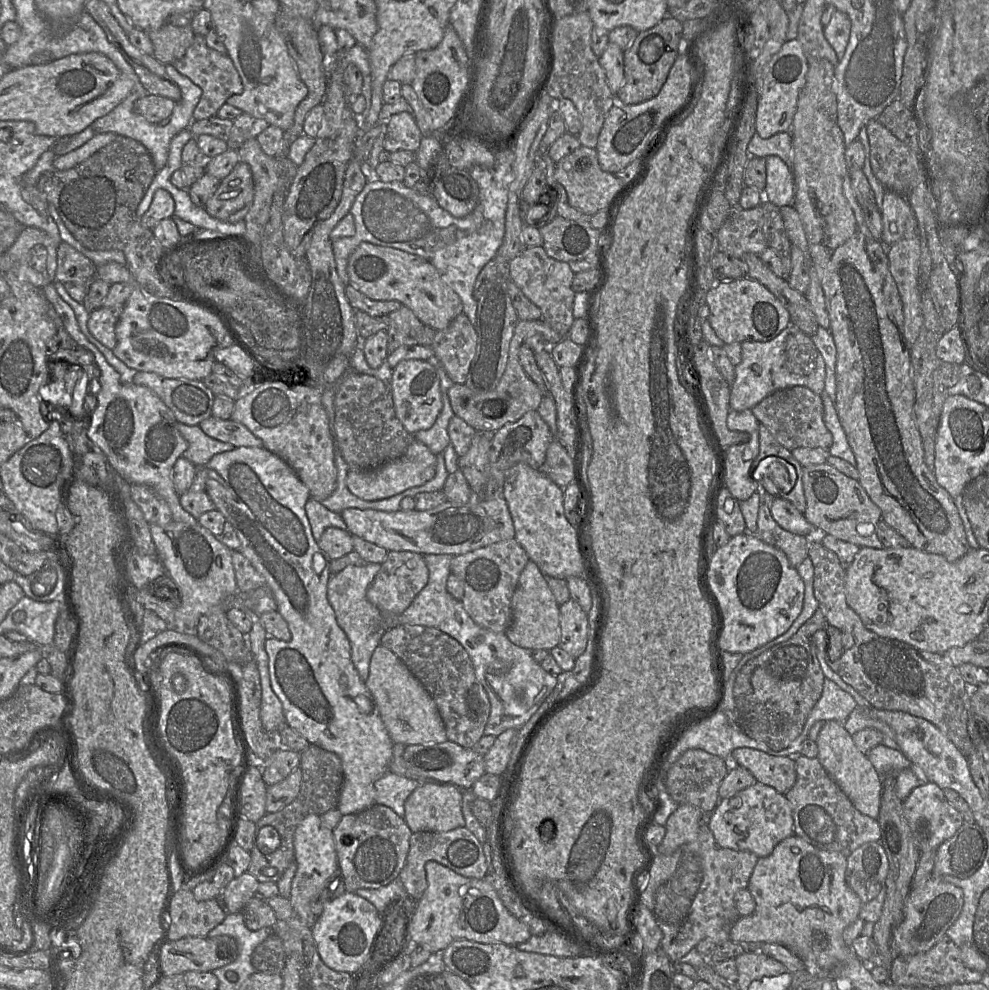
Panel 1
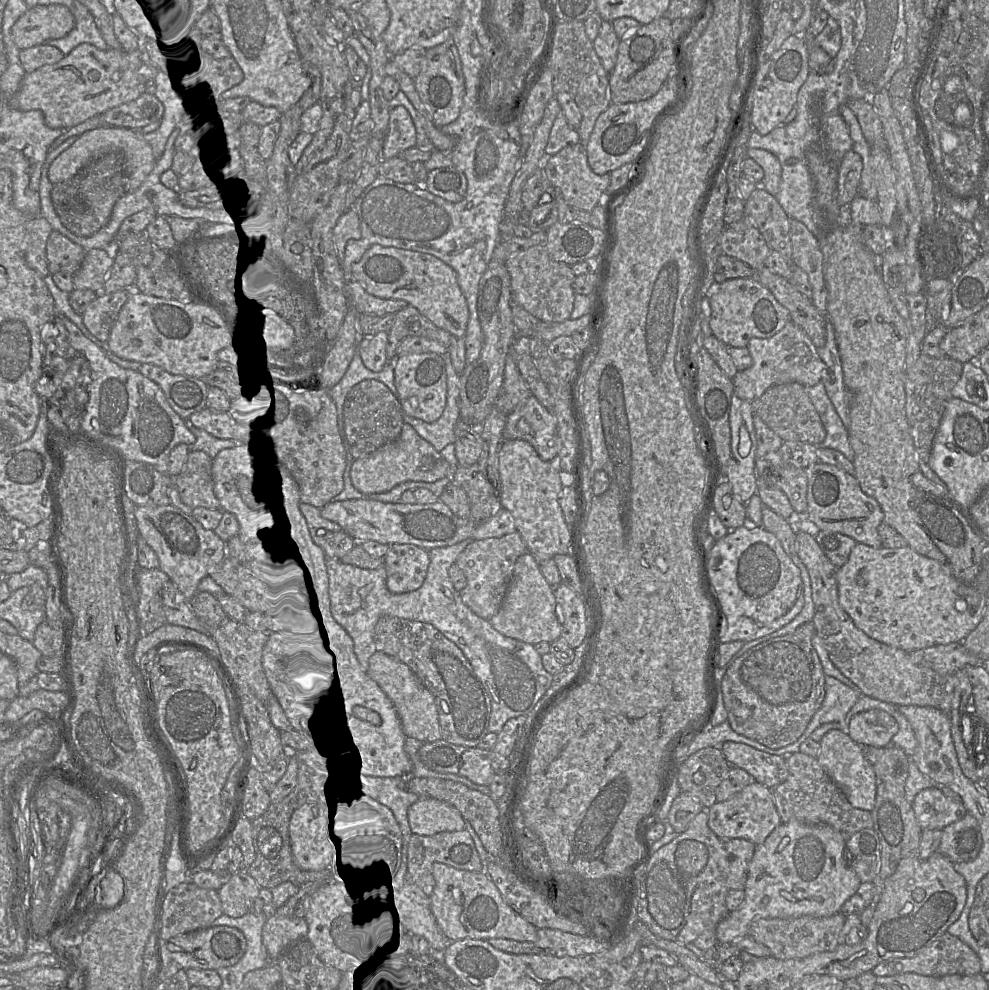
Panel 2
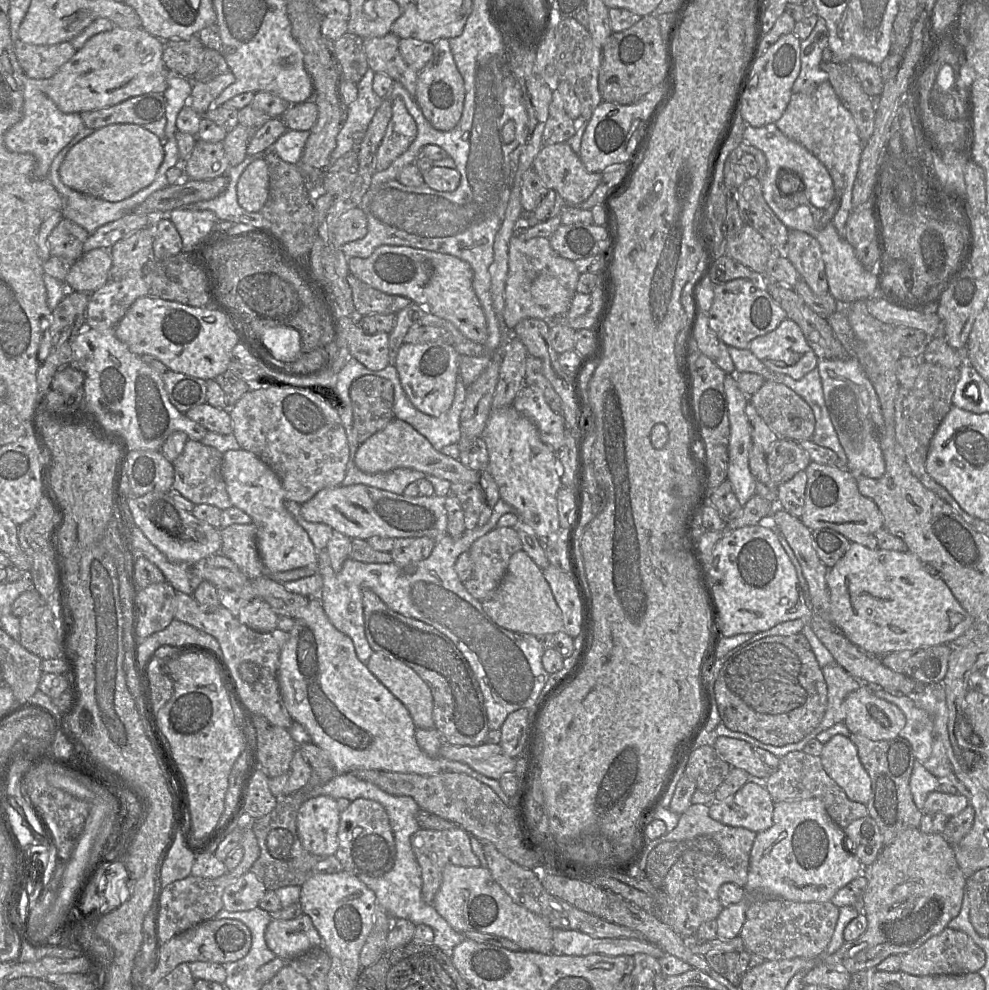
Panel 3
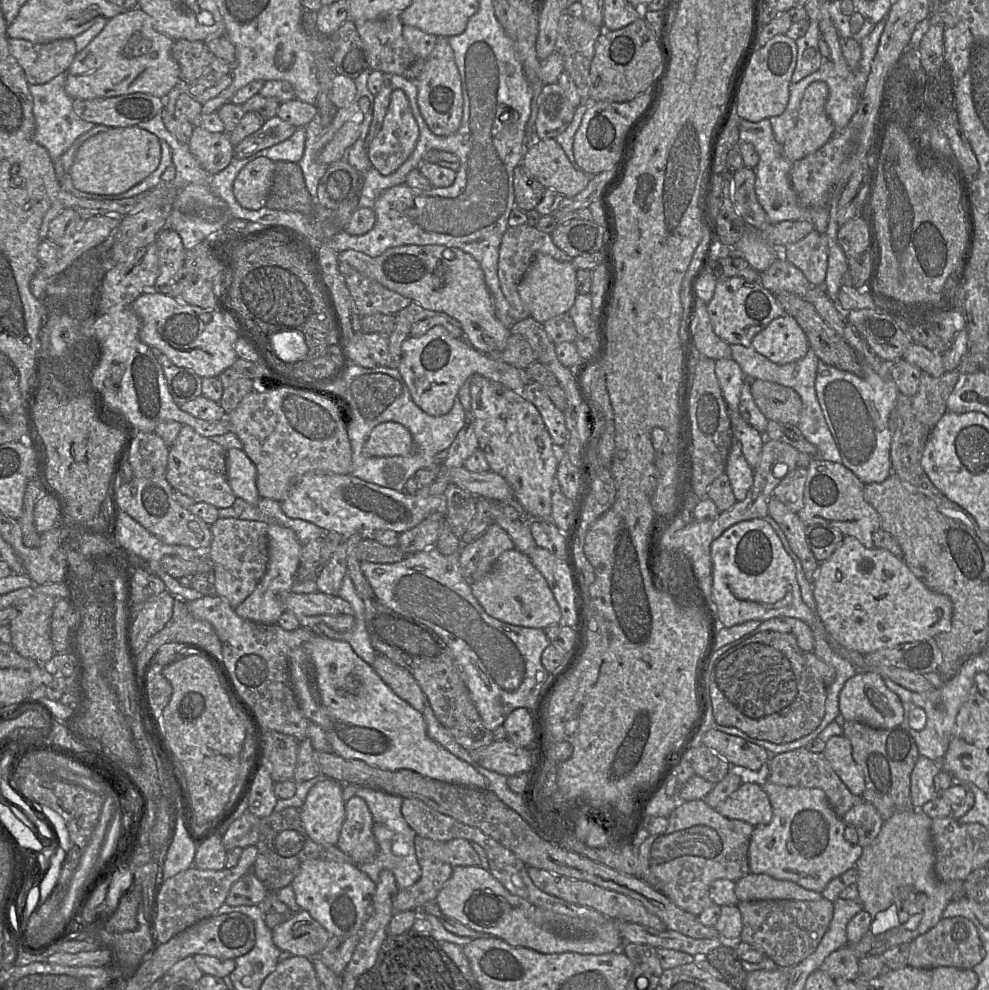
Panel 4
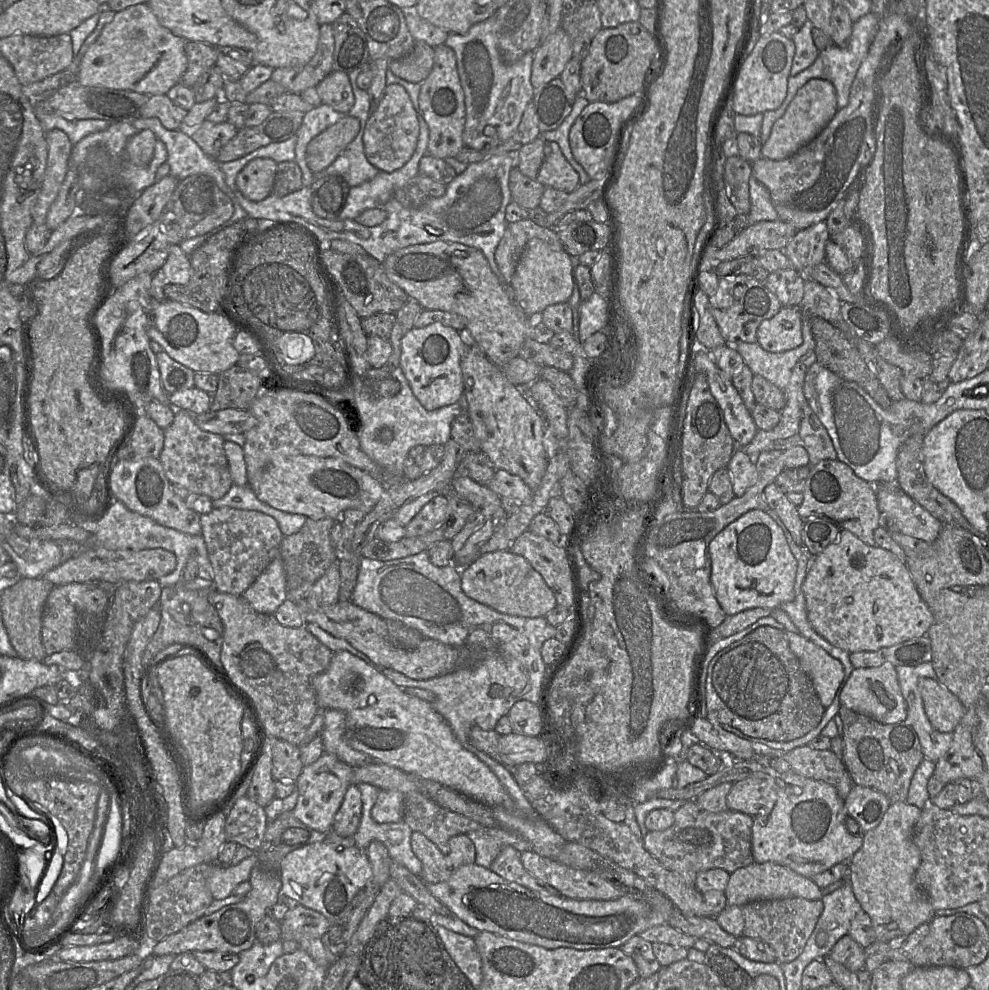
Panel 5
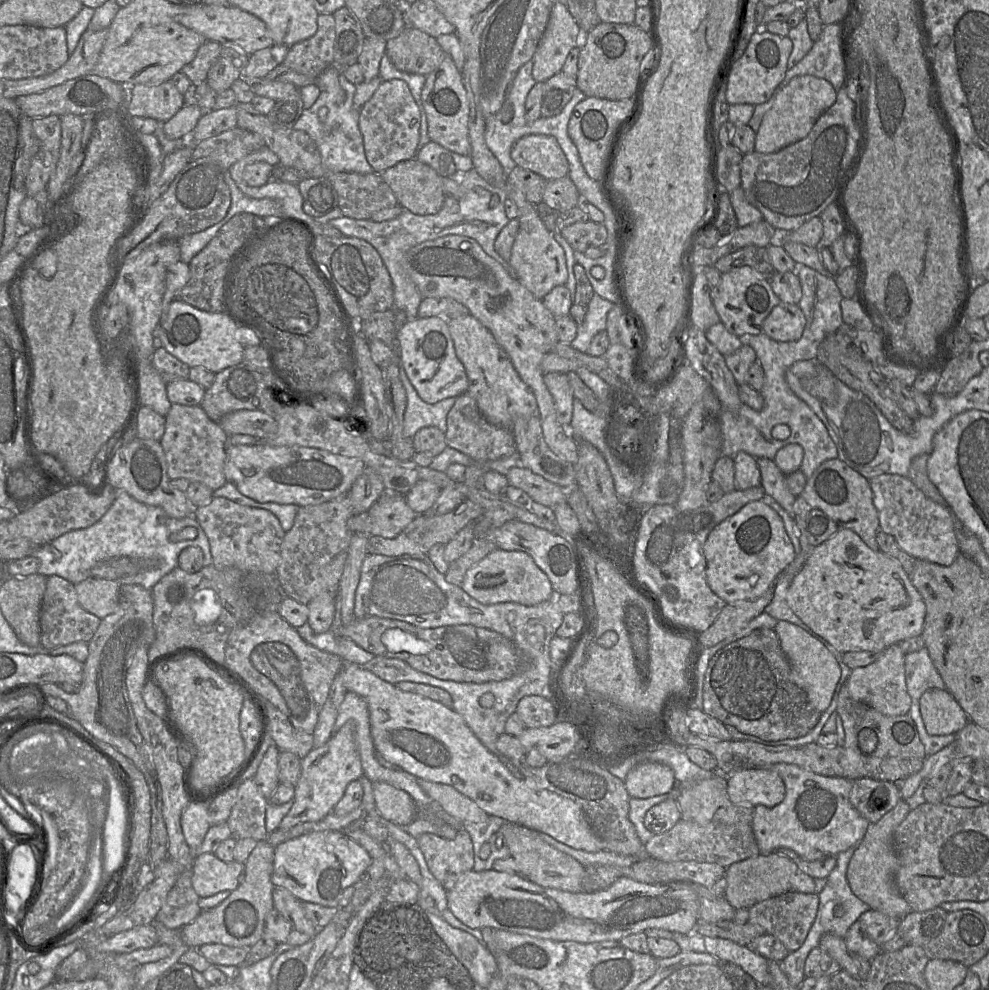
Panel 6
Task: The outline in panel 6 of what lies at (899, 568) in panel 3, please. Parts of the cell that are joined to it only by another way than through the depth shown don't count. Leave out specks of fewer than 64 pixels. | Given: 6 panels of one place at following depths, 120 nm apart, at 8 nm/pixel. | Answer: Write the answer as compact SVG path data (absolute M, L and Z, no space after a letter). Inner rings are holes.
M839 529L831 538L811 549L788 589L787 603L805 625L842 654L881 653L906 639L921 636L926 617L925 602L900 562L880 550L871 550L856 533L847 529Z

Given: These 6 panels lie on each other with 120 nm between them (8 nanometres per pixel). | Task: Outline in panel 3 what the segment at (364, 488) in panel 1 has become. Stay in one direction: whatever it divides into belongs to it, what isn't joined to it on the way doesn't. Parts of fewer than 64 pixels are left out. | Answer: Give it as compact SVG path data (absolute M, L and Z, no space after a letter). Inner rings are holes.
M394 418L387 426L370 436L357 449L356 467L364 473L386 473L397 468L408 468L448 480L451 483L475 483L480 480L480 473L465 467L459 460L437 451L431 443L409 423Z

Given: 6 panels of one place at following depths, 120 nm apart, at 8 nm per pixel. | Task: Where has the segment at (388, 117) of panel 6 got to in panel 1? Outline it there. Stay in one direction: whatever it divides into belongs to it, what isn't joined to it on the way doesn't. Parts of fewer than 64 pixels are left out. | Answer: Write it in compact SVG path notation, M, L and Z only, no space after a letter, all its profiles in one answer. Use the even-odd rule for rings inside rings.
M400 112L393 114L385 126L383 148L386 153L398 150L416 152L422 134L412 114Z

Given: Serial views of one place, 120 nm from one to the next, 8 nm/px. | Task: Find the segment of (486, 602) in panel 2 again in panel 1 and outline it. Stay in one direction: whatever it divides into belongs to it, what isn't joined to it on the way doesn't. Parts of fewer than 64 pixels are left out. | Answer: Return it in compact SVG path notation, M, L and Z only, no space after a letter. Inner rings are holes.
M514 538L452 558L451 574L454 574L464 587L461 602L478 626L496 633L505 633L509 628L512 622L511 599L519 576L528 561L526 551Z

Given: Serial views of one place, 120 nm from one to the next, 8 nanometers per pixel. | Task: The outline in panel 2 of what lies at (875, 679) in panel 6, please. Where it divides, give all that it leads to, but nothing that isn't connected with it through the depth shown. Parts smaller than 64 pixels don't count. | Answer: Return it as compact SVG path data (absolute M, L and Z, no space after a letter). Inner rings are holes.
M880 709L857 713L850 719L848 727L851 739L861 746L891 745L893 736L899 731L896 720Z

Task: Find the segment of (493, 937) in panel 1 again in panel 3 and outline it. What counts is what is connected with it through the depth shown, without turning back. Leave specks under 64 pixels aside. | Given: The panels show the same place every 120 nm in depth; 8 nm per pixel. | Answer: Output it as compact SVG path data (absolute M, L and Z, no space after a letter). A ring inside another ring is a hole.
M446 865L442 872L442 882L432 901L437 913L458 933L476 931L506 938L516 943L522 951L533 951L553 955L553 931L541 917L516 904L497 884L488 868Z

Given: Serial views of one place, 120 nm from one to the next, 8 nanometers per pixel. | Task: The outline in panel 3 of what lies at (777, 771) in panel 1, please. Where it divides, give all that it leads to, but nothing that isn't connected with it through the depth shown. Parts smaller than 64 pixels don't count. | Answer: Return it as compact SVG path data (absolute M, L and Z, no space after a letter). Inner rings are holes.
M719 736L713 746L731 768L745 770L751 779L765 781L779 765L780 758L744 740Z

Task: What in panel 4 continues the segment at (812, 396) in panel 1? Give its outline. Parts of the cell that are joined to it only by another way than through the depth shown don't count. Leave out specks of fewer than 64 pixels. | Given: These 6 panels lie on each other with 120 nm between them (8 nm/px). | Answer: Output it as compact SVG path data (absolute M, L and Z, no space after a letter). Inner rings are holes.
M765 380L751 381L752 397L768 421L797 426L802 402L790 387Z

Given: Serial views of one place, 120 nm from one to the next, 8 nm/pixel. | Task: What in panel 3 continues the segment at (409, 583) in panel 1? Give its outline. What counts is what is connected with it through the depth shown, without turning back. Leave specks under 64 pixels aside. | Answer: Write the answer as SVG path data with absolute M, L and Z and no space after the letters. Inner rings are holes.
M429 537L397 538L390 552L392 562L396 564L403 573L414 574L418 564L428 558L435 546L435 540Z

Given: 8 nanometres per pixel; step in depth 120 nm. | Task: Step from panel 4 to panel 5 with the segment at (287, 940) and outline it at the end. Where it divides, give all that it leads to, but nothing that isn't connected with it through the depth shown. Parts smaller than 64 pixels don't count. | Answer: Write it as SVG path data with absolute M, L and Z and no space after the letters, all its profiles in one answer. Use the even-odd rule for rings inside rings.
M298 904L295 908L289 908L283 920L280 922L281 940L294 940L299 943L301 937L321 938L330 928L331 922L320 912Z

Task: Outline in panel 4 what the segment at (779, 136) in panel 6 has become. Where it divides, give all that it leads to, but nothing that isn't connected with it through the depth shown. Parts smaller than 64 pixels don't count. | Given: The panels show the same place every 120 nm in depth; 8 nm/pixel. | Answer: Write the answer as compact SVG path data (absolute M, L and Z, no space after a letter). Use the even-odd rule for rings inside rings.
M812 82L804 91L796 123L782 144L783 156L796 162L820 149L831 138L835 126L826 114L828 85Z

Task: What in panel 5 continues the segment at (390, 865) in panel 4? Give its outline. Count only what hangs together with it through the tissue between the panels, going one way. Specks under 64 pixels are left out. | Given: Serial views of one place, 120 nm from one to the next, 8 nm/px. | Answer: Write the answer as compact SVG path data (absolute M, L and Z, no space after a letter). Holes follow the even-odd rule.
M360 783L357 786L362 797L362 815L358 830L353 836L355 845L366 850L373 840L380 841L387 848L392 861L421 876L422 863L413 853L411 847L413 831L409 825L404 819L394 823L376 822L372 818L371 811L380 789L368 783Z

